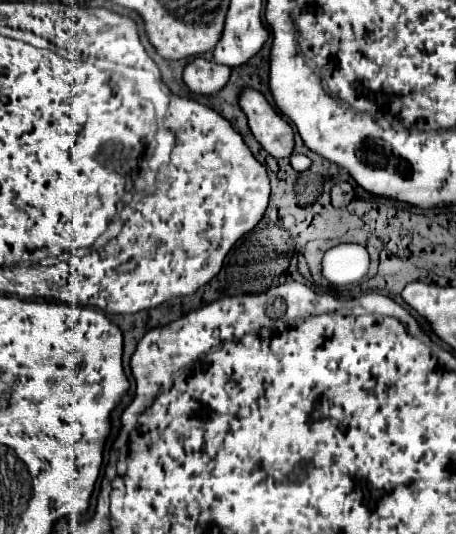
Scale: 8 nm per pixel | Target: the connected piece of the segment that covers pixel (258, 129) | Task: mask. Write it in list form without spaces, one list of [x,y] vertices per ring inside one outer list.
[[[245,89],[239,105],[245,111],[249,127],[261,147],[277,159],[289,157],[295,147],[295,133],[291,125],[269,105],[269,101],[259,91]]]

